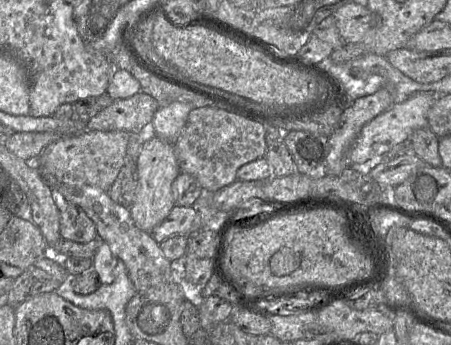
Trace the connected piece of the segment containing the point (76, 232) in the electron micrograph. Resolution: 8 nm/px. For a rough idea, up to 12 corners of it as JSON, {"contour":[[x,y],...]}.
{"contour":[[61,203],[60,236],[97,243],[95,223],[74,204]]}

